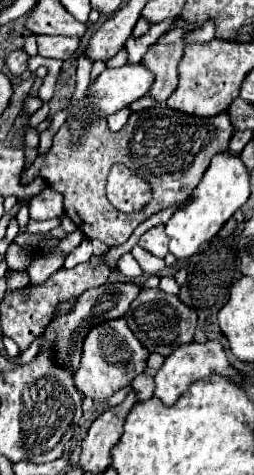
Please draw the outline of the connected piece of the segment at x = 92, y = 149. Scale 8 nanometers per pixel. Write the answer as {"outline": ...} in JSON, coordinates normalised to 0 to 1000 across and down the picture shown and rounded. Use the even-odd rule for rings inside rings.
{"outline":[[[626,217],[594,229],[516,238],[500,263],[445,280],[413,246],[366,242],[366,255],[335,255],[335,280],[303,293],[272,280],[272,259],[209,288],[209,309],[177,331],[146,331],[138,343],[91,364],[83,385],[106,389],[138,368],[169,373],[201,398],[248,411],[248,436],[264,457],[327,486],[350,503],[390,503],[445,516],[484,516],[539,474],[587,461],[602,448],[673,436],[705,423],[728,423],[752,402],[791,381],[807,356],[839,326],[894,318],[902,293],[917,284],[917,263],[894,238],[854,246],[760,246],[665,229],[650,217]],[[453,343],[500,347],[531,368],[563,373],[602,394],[594,427],[539,448],[469,448],[413,415],[421,364]]]}

